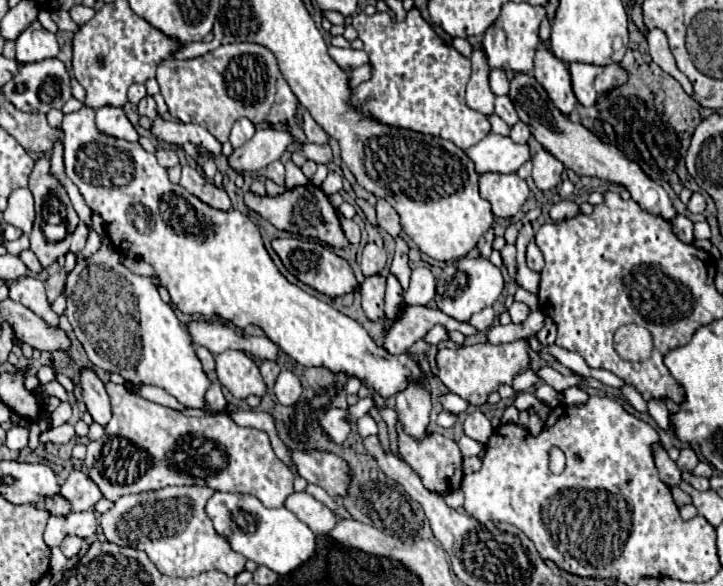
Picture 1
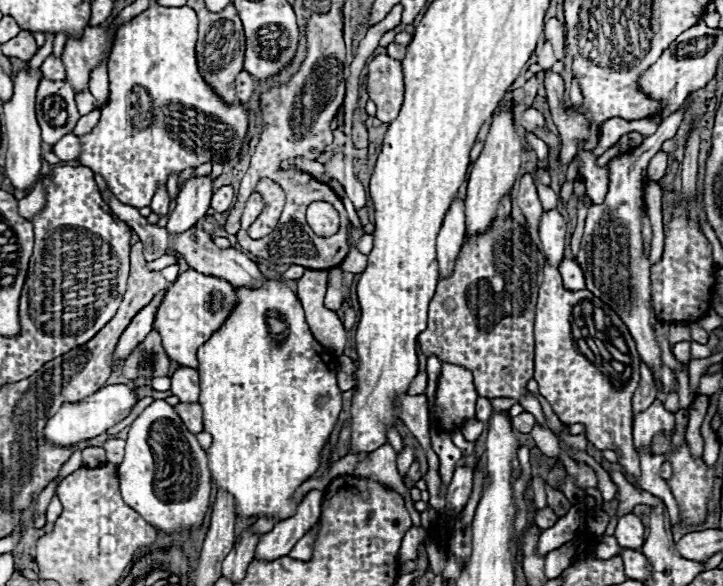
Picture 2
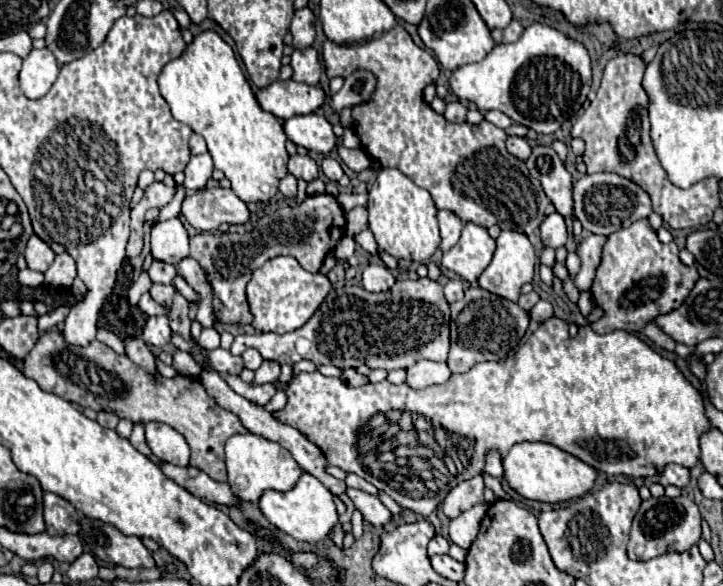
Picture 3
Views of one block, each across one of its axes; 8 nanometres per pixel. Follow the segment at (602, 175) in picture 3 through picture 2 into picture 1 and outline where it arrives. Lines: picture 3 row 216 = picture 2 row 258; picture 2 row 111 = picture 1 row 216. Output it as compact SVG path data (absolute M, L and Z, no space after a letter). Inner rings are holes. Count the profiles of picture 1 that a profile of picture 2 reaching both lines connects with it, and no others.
M676 216L676 220L670 220L674 226L676 236L684 242L684 244L694 244L694 222L688 220L686 216Z

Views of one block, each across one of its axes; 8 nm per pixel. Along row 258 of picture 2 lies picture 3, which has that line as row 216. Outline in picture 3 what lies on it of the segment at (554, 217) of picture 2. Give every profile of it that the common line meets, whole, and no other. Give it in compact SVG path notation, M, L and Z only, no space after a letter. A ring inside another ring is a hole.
M554 212L550 216L544 218L544 222L540 224L540 236L542 236L542 244L548 246L548 248L558 248L558 246L564 246L566 244L566 224L564 224L564 218Z

